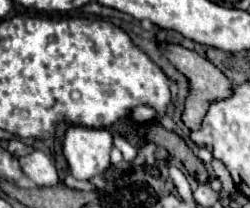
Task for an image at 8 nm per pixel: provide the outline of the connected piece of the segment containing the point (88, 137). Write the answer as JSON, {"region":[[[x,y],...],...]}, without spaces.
{"region":[[[70,127],[64,137],[64,157],[78,181],[90,181],[112,167],[112,135],[106,129]]]}

